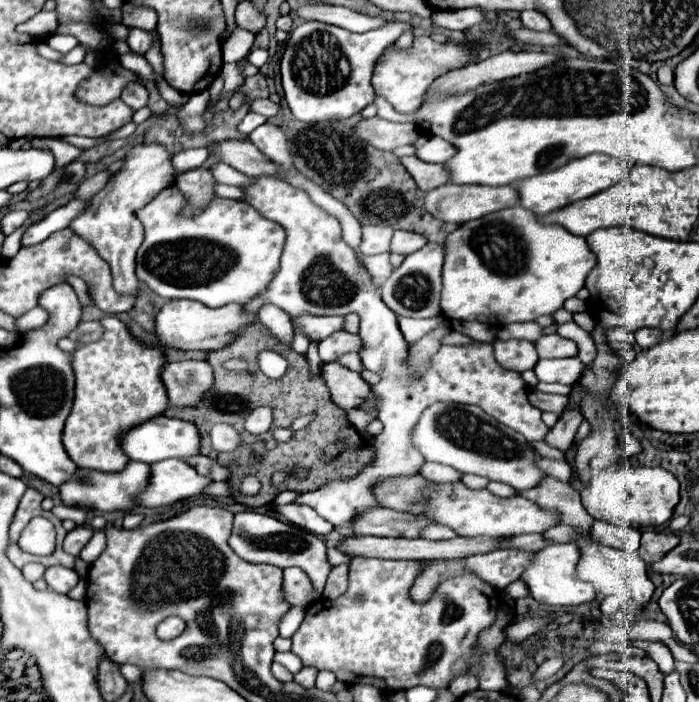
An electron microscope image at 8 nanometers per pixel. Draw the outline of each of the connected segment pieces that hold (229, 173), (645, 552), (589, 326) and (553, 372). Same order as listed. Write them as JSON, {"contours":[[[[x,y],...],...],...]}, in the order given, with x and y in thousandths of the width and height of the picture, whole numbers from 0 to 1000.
{"contours":[[[[315,232],[315,235],[306,235],[303,238],[306,244],[306,252],[312,261],[323,261],[323,264],[338,264],[338,266],[352,266],[361,261],[361,252],[352,252],[346,249],[343,244],[338,244],[335,238],[323,235],[323,232]]],[[[921,756],[918,759],[918,774],[916,774],[916,782],[913,782],[913,791],[916,796],[930,805],[930,802],[938,802],[944,799],[956,785],[961,785],[967,776],[970,776],[970,765],[964,762],[947,762],[947,759],[938,759],[938,756]]],[[[833,443],[833,446],[824,446],[821,449],[821,457],[835,469],[835,472],[847,472],[850,466],[853,466],[853,457],[850,457],[850,452],[841,446],[841,443]]],[[[827,509],[813,511],[773,511],[764,523],[770,543],[818,548],[835,531],[835,517]]]]}

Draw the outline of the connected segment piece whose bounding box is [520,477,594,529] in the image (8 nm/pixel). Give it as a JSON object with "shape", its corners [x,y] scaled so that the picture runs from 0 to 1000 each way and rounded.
{"shape":[[[781,679],[778,688],[755,699],[744,699],[744,705],[761,711],[764,717],[773,717],[773,722],[790,722],[790,728],[801,728],[801,734],[807,734],[804,739],[807,748],[841,754],[850,742],[833,722],[827,699],[818,691],[804,688],[793,679]]]}

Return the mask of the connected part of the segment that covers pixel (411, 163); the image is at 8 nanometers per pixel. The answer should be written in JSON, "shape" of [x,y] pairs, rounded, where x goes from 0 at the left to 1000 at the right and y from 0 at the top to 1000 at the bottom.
{"shape":[[[575,224],[575,235],[584,241],[584,246],[592,252],[595,264],[604,272],[618,272],[629,264],[638,264],[644,258],[644,246],[638,235],[624,235],[624,232],[609,232],[598,224]]]}

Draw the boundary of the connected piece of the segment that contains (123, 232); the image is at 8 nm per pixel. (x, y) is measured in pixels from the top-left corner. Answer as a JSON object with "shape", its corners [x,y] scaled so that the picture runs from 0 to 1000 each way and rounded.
{"shape":[[[195,204],[180,221],[175,241],[157,252],[152,266],[132,281],[129,295],[112,306],[100,323],[114,338],[126,340],[149,372],[160,383],[160,400],[169,420],[197,420],[195,395],[195,358],[206,340],[206,326],[195,301],[217,286],[232,269],[243,266],[249,258],[249,238],[243,232],[243,218],[232,204]]]}

